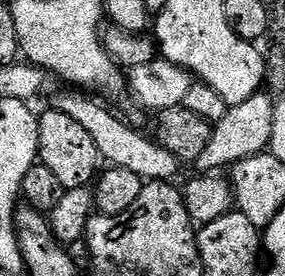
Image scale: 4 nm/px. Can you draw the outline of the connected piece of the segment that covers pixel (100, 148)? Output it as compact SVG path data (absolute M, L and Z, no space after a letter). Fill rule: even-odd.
M73 89L65 90L69 91L55 96L52 106L59 113L67 113L67 117L79 121L79 126L90 135L91 141L95 141L95 149L109 167L128 169L131 173L135 173L135 177L150 183L167 183L176 180L179 160L162 143L158 143L156 138L149 136L148 139L143 132L136 131L129 123L124 123L115 112L108 111L103 104L88 99L88 97L93 98L88 94L78 93Z

